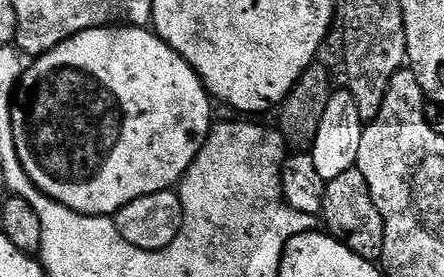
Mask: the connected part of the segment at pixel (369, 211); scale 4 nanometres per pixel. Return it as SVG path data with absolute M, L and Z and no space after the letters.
M356 166L340 174L340 178L332 178L326 182L320 220L325 231L344 246L348 246L352 254L360 254L360 258L365 260L381 261L386 223L380 210L376 210L376 202L372 202L372 190L368 190L368 182L364 182L364 174L360 174Z

